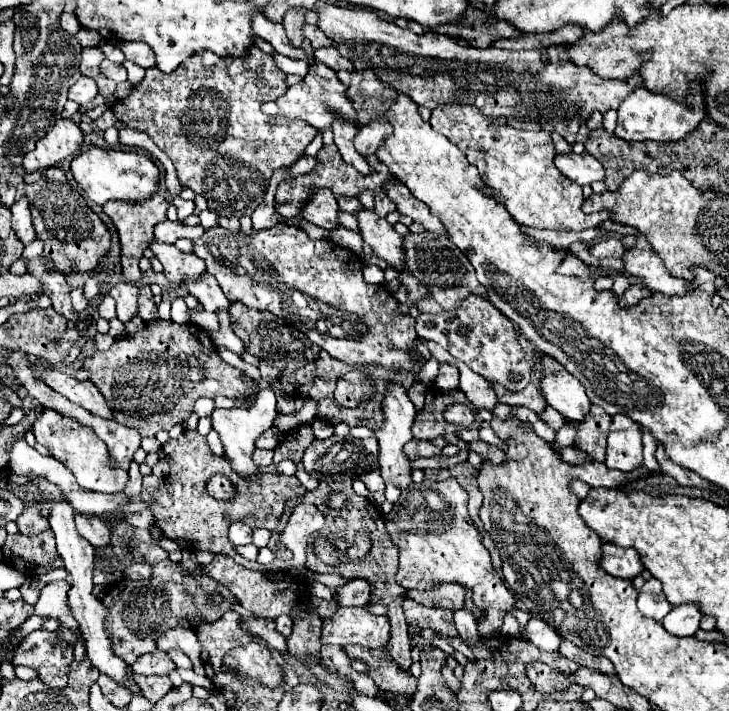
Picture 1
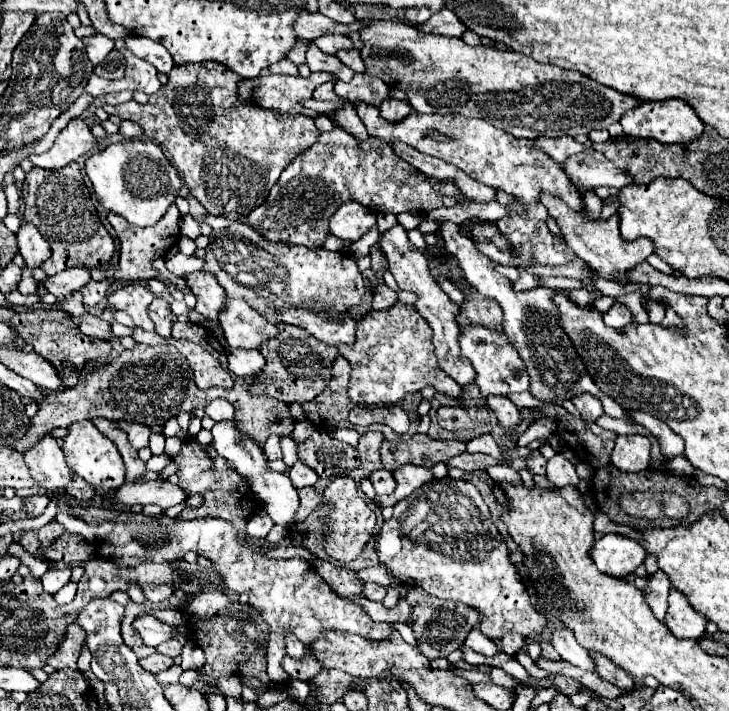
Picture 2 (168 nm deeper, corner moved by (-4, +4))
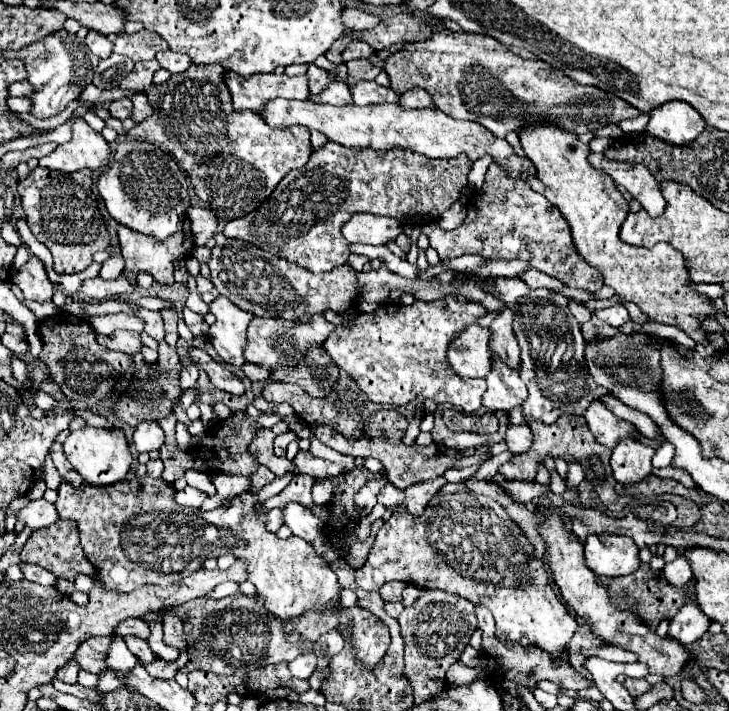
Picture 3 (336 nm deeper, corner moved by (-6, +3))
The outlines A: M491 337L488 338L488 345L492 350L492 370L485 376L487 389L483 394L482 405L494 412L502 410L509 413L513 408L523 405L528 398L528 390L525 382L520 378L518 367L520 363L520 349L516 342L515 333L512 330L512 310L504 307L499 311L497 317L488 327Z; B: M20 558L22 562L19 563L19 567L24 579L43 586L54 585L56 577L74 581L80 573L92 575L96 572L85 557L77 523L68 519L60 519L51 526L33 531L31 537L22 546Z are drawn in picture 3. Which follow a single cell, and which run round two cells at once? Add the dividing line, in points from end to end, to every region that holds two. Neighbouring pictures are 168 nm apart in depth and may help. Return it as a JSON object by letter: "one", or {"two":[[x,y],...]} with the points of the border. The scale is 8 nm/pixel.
{"A":{"two":[[492,353],[496,353],[516,370]]},"B":{"two":[[22,561],[37,563],[48,569],[55,577]]}}

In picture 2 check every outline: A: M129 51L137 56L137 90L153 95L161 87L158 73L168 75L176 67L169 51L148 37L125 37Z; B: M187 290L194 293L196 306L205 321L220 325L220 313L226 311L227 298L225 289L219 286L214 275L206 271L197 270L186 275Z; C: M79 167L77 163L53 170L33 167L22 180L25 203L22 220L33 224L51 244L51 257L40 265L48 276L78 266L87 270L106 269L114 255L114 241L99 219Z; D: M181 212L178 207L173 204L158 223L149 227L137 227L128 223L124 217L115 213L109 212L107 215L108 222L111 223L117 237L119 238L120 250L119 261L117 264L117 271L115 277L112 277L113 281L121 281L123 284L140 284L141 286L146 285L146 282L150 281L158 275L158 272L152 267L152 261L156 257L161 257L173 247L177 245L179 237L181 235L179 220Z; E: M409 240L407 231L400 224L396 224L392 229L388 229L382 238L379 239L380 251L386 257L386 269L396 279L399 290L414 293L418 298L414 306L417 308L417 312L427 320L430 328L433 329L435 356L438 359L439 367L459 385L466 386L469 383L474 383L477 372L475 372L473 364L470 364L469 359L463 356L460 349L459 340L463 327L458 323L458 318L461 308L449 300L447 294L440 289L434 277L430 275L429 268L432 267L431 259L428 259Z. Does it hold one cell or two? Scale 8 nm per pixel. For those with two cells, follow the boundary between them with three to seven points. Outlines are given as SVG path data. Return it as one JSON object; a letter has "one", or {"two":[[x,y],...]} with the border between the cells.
{"A":{"two":[[137,57],[148,60],[158,72]]},"B":"one","C":"one","D":"one","E":"one"}

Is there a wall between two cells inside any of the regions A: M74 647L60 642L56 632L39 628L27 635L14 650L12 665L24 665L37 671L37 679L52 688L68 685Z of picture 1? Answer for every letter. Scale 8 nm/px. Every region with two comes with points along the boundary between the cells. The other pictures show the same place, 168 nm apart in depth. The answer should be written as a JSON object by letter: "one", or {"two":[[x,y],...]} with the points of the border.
{"A":"one"}

